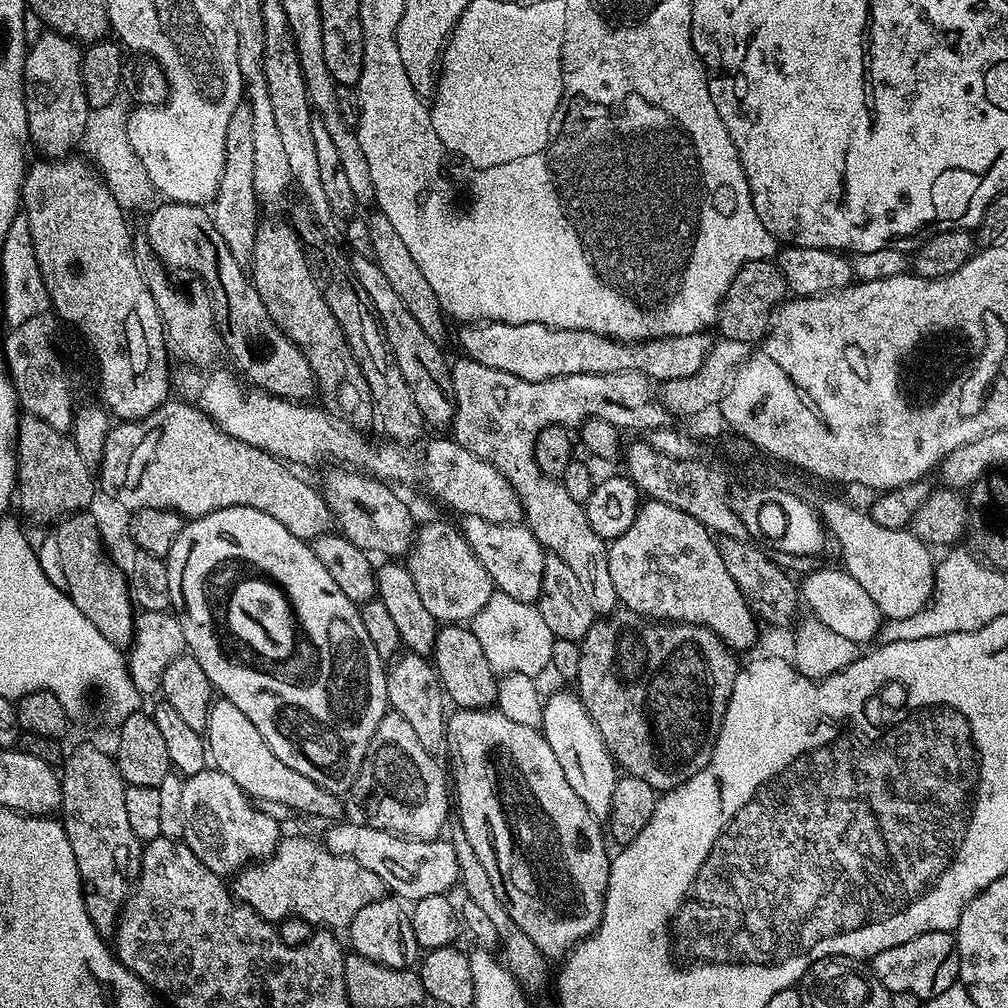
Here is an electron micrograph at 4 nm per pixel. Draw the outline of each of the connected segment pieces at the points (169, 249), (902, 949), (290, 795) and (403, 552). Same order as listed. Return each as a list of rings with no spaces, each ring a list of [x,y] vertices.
[[[160,202],[156,206],[148,212],[153,211],[148,216],[146,235],[153,254],[161,264],[169,270],[189,268],[201,277],[206,272],[212,272],[212,280],[216,280],[216,252],[210,252],[209,248],[212,248],[212,240],[222,239],[222,234],[218,234],[211,215],[198,204]]]
[[[927,932],[918,938],[910,938],[910,942],[902,942],[902,946],[890,946],[890,950],[882,950],[871,957],[870,970],[888,992],[914,994],[922,1002],[930,1000],[957,983],[960,959],[955,935],[952,932]]]
[[[223,698],[212,701],[212,709],[208,712],[208,722],[204,727],[206,747],[211,763],[226,778],[230,778],[252,800],[266,798],[267,801],[282,802],[290,806],[296,814],[301,816],[317,816],[323,822],[336,822],[341,819],[341,797],[335,792],[328,792],[318,782],[310,782],[306,774],[298,774],[298,770],[290,770],[270,746],[258,734],[254,722],[234,706],[234,702]]]
[[[333,467],[333,472],[322,483],[324,501],[330,506],[335,527],[363,552],[384,556],[380,558],[404,558],[412,551],[414,541],[418,536],[418,524],[412,521],[412,512],[396,497],[395,487],[389,486],[385,481],[377,480],[363,472],[345,470],[343,467]]]

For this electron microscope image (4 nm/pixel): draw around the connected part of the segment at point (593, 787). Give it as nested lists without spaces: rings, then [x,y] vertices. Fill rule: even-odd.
[[[575,691],[556,692],[545,699],[542,731],[546,742],[550,742],[550,750],[554,750],[562,766],[562,774],[566,774],[566,782],[574,786],[574,794],[586,802],[596,817],[607,817],[618,779],[618,765],[609,754],[606,742],[602,742],[602,734],[598,734],[598,728],[594,726],[586,706]]]

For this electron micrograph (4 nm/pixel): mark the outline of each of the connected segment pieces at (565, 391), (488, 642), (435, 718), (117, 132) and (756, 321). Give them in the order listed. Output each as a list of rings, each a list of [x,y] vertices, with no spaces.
[[[460,358],[457,364],[453,363],[450,371],[454,397],[454,411],[450,425],[451,439],[466,450],[470,450],[470,454],[493,464],[507,478],[510,486],[514,486],[520,504],[524,507],[523,523],[533,532],[534,538],[545,550],[551,555],[562,558],[562,562],[566,562],[566,566],[574,570],[578,583],[582,585],[586,602],[590,602],[593,613],[611,614],[617,611],[618,601],[614,582],[610,582],[608,544],[598,534],[594,534],[584,513],[584,505],[574,502],[574,498],[566,494],[564,483],[538,470],[538,462],[534,462],[534,442],[546,426],[551,424],[579,426],[593,416],[603,416],[606,422],[621,430],[637,428],[641,434],[647,434],[653,428],[665,427],[669,423],[670,413],[654,391],[653,381],[643,376],[641,372],[611,372],[610,374],[574,374],[553,380],[530,382],[514,374],[494,370],[490,366],[482,366],[467,358]]]
[[[493,591],[490,602],[478,610],[478,614],[470,621],[470,627],[474,638],[478,638],[478,643],[482,645],[486,662],[490,662],[493,672],[500,676],[508,676],[513,672],[536,678],[543,668],[547,669],[550,665],[554,637],[535,603],[519,601],[504,592]]]
[[[405,651],[391,661],[387,674],[386,694],[389,709],[402,714],[406,718],[406,722],[410,722],[410,727],[414,729],[418,742],[422,742],[426,754],[437,758],[447,757],[448,722],[446,711],[444,712],[446,697],[444,687],[440,685],[440,676],[436,673],[431,659]]]
[[[119,96],[114,102],[107,103],[106,106],[93,109],[87,116],[86,130],[80,139],[82,146],[84,144],[85,148],[92,152],[95,158],[93,161],[104,177],[105,184],[125,212],[138,210],[146,205],[149,207],[152,196],[155,197],[156,194],[149,174],[146,172],[146,166],[142,165],[141,160],[134,154],[133,147],[130,146],[129,105],[131,106],[131,103],[127,97]]]
[[[772,260],[746,262],[724,295],[718,317],[719,335],[726,340],[746,342],[749,346],[755,345],[755,340],[763,341],[769,335],[776,309],[785,303],[788,295],[788,283]]]

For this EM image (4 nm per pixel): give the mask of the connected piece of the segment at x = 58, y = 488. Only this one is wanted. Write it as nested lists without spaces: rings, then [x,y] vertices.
[[[27,414],[21,415],[20,425],[18,426],[18,438],[16,439],[16,491],[15,495],[18,497],[18,504],[20,500],[20,508],[29,516],[32,520],[37,520],[38,523],[44,524],[43,526],[51,525],[53,522],[59,522],[64,519],[65,516],[73,516],[76,512],[83,512],[91,509],[93,506],[92,499],[95,498],[97,492],[98,496],[98,484],[94,479],[93,469],[86,466],[86,462],[78,454],[78,446],[72,441],[71,435],[54,430],[54,426],[48,425],[46,422],[42,422],[42,418],[37,416],[30,416]]]

